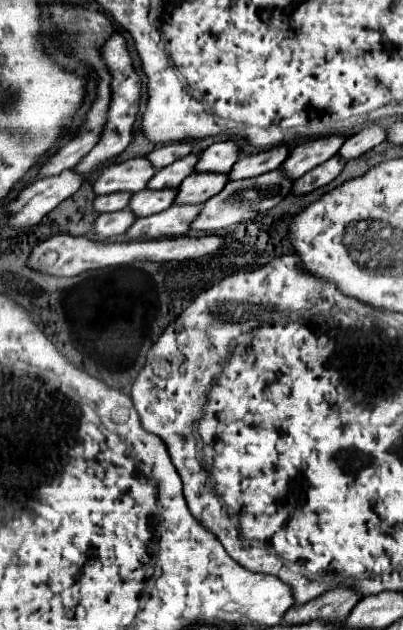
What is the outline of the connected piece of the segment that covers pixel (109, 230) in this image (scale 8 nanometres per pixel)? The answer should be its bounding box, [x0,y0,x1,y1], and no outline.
[96,209,136,239]

